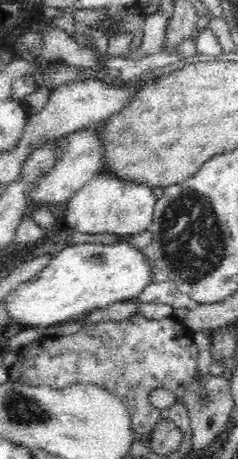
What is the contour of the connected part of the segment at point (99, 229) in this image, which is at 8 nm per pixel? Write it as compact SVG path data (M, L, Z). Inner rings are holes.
M108 171L97 173L63 206L69 229L80 233L128 236L147 232L152 225L156 201L153 190L144 183L121 179Z

